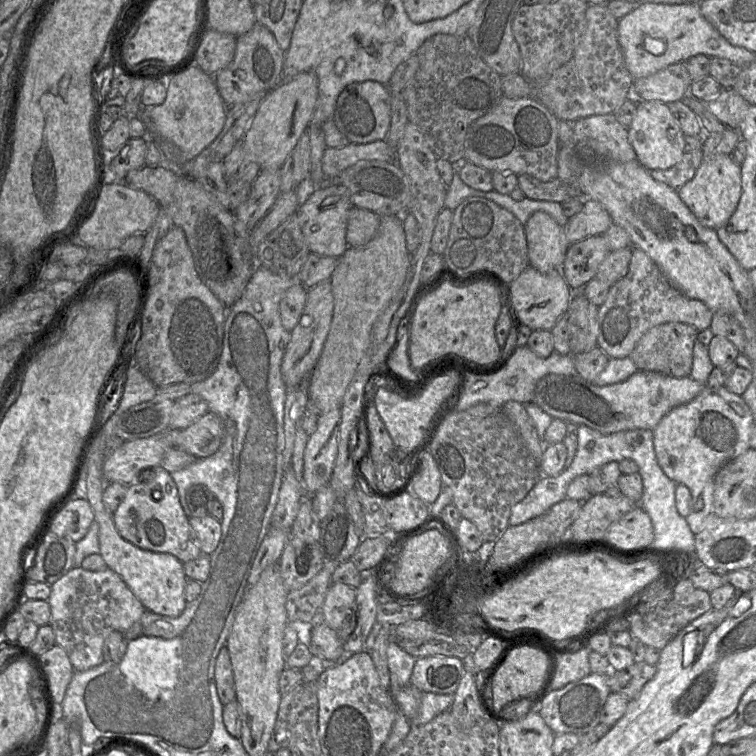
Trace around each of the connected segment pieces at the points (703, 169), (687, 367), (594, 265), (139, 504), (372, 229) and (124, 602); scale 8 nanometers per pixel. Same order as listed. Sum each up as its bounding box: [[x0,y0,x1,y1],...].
[[677,154,742,230],[629,322,697,378],[561,235,610,292],[113,466,202,563],[346,207,380,247],[48,568,146,671]]

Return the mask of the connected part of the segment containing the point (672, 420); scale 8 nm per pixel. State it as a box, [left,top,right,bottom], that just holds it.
[653,385,754,535]

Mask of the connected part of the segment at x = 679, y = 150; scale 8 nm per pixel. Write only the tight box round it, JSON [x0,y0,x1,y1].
[628,101,684,171]

